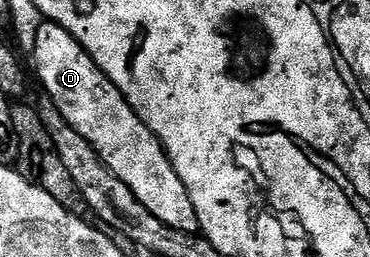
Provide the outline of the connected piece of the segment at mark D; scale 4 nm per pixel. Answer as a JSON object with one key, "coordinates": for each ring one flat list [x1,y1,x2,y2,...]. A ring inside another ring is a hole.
{"coordinates":[[44,23,38,32,32,56,38,77,46,88,43,89,45,96,51,97,64,119,68,119,68,123,76,127,88,143,92,143,98,158,121,181,128,183,132,195,136,195,136,199,140,199,156,219,168,223,168,227,176,227,176,231,199,232,196,207,192,207,192,199,188,199,188,191,180,175,176,175,162,142,134,114,122,92,86,54,85,47,64,27]]}

